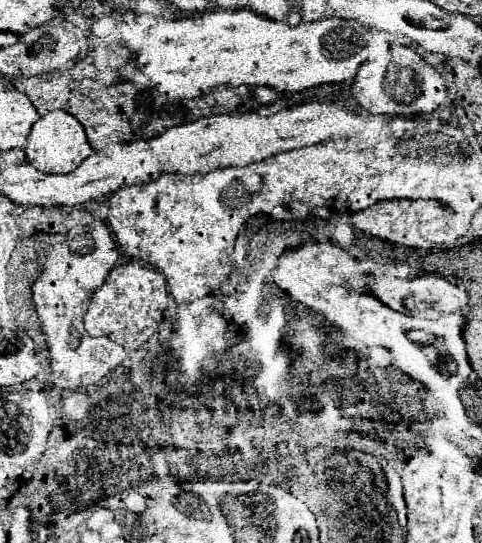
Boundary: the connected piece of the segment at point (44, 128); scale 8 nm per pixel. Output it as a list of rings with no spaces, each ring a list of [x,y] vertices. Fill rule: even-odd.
[[[53,109],[45,117],[41,117],[33,125],[27,145],[25,145],[27,163],[33,165],[41,173],[71,173],[91,153],[93,153],[93,147],[89,145],[81,123],[61,109]]]

